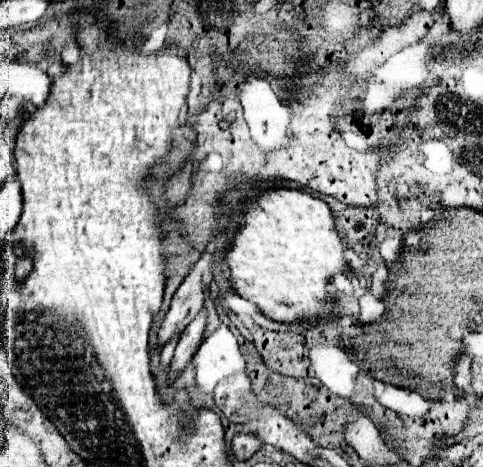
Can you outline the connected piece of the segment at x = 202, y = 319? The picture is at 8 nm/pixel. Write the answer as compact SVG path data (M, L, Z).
M202 308L198 312L198 316L194 318L194 322L190 322L188 328L182 332L176 352L174 352L174 358L172 358L172 364L170 364L170 378L174 378L180 370L184 370L186 362L196 354L196 350L202 342L202 336L204 336L206 320L208 320L208 312L206 312L206 308Z

